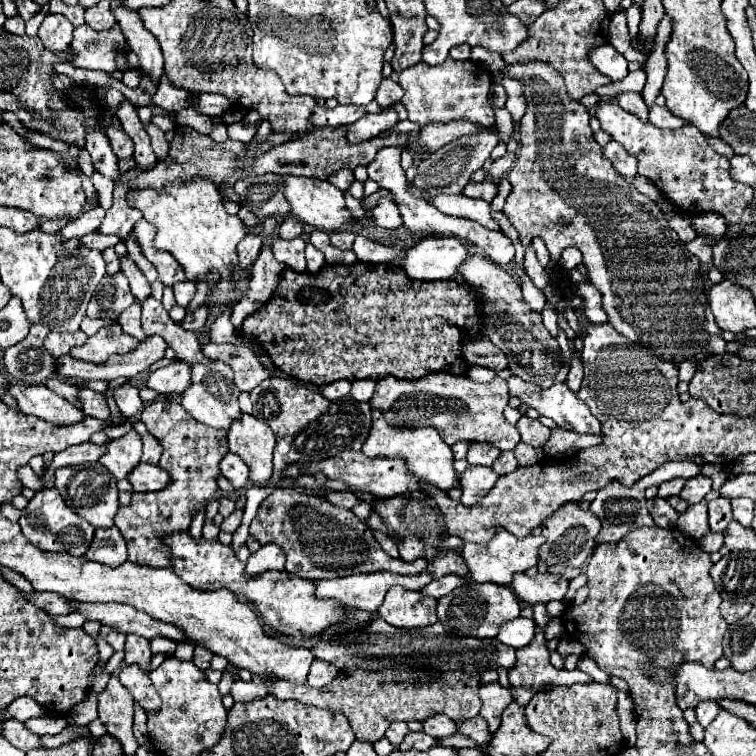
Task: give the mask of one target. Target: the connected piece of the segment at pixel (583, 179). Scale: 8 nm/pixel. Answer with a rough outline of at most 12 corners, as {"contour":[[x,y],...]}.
{"contour":[[556,69],[502,209],[524,251],[578,247],[618,333],[700,361],[698,259],[594,141]]}

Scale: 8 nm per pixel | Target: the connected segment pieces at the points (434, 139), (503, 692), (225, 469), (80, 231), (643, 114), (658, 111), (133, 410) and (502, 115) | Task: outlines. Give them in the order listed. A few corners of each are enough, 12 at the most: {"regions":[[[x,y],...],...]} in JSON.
{"regions":[[[470,121],[424,125],[418,143],[428,151],[488,127]],[[500,683],[480,687],[480,715],[494,735],[502,711],[514,701]],[[228,453],[220,461],[220,473],[234,489],[248,485],[246,463]],[[94,207],[74,219],[60,233],[82,237],[98,231],[106,211]],[[640,93],[616,97],[624,111],[648,121],[648,107]],[[666,107],[650,109],[650,123],[656,127],[678,129],[684,121]],[[114,387],[112,393],[118,409],[128,419],[144,407],[138,387]],[[506,107],[496,109],[496,127],[500,139],[514,131],[512,115]]]}

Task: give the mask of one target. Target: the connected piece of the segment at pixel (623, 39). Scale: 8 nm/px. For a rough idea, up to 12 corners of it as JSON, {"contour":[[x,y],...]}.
{"contour":[[626,13],[610,17],[608,39],[628,59],[644,68],[646,58],[630,45]]}

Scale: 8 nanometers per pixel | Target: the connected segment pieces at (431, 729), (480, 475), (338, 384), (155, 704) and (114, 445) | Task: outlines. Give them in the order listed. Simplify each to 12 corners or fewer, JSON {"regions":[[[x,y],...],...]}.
{"regions":[[[446,715],[422,721],[424,731],[442,739],[454,735],[454,721]],[[468,465],[460,475],[462,503],[474,505],[494,487],[490,467]],[[334,381],[322,389],[330,401],[350,393],[350,381]],[[126,665],[118,679],[146,713],[160,711],[160,697],[148,675]],[[140,435],[108,441],[100,463],[116,477],[126,479],[140,463]]]}

